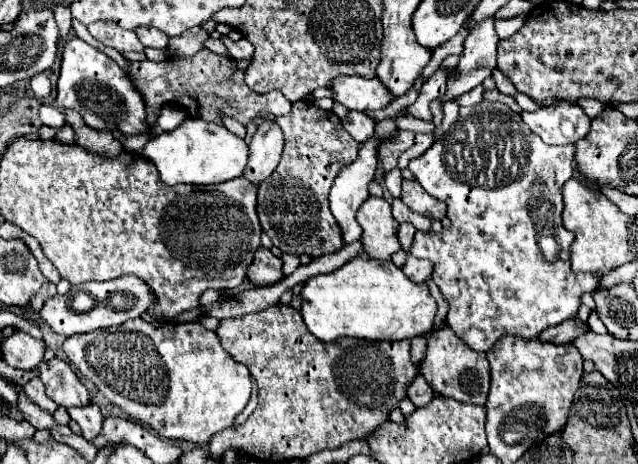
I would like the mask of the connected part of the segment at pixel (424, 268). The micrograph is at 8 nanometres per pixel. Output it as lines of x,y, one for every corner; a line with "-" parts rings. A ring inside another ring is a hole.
408,256
406,258
406,264
402,266
402,272
416,284
422,284
422,282
428,282
430,276
432,276
432,268
434,264
430,264
430,260
418,260
414,256

